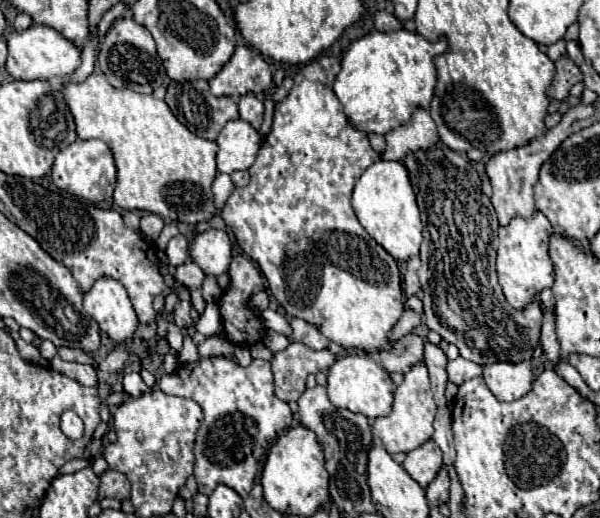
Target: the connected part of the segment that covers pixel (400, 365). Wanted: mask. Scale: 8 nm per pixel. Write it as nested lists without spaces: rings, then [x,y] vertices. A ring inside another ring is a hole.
[[[407,334],[397,340],[391,350],[379,354],[379,362],[387,372],[409,372],[415,364],[423,362],[423,338],[417,334]]]

